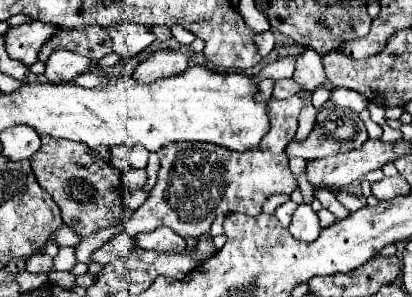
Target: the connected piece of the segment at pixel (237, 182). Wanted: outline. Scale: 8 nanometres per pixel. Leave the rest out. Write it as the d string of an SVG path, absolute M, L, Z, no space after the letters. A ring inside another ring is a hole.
M302 91L300 97L294 95L284 101L268 101L270 133L254 151L236 153L222 149L220 145L192 141L168 143L164 149L158 151L158 181L152 187L148 199L136 211L132 211L124 227L108 227L100 229L94 235L82 237L82 241L76 245L76 261L90 265L92 253L106 245L120 231L138 235L144 231L154 231L158 227L168 227L182 237L200 237L210 231L214 217L220 213L244 213L256 217L260 213L260 207L252 205L262 205L274 193L290 195L296 187L296 181L290 173L288 159L284 157L284 145L294 137L298 129L298 115L308 101L310 93L306 91Z

